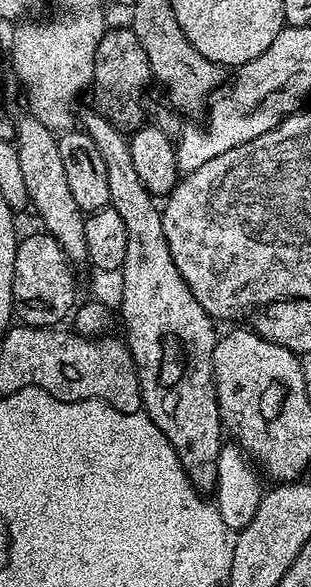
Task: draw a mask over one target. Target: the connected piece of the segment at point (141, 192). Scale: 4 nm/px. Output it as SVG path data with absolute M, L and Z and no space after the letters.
M99 114L86 117L84 124L82 120L82 128L83 131L90 134L90 138L94 138L94 146L98 146L98 150L102 153L102 158L106 161L106 172L110 178L110 206L114 210L118 210L118 214L122 217L122 222L126 222L126 234L128 235L126 258L124 259L123 268L118 273L118 279L120 279L120 312L118 308L118 316L119 319L120 316L124 319L124 328L128 331L126 343L136 363L136 373L140 379L140 402L143 411L154 422L154 426L158 426L158 430L162 430L162 434L166 434L166 438L171 442L178 458L182 462L182 470L192 479L192 485L196 487L197 492L201 494L215 493L216 479L218 478L218 458L222 447L222 439L220 440L220 432L222 436L222 425L220 423L220 407L216 401L216 383L212 377L212 359L214 358L214 350L216 349L218 339L218 332L212 329L212 324L214 324L213 317L209 316L207 310L200 305L198 298L194 298L194 294L190 290L190 286L186 286L186 282L182 278L178 266L174 266L174 258L170 254L170 246L166 242L164 218L161 209L158 207L154 197L146 190L146 186L142 186L142 178L138 178L138 173L134 170L134 158L130 158L129 137L121 132L119 128L115 128L108 119Z

